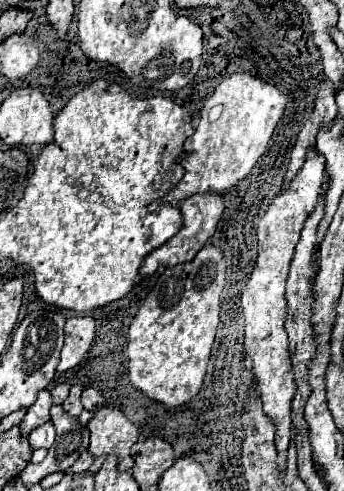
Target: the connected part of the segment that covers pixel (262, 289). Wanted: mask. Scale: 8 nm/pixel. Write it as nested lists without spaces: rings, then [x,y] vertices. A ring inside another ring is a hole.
[[[313,146],[308,151],[306,163],[302,165],[300,173],[284,187],[274,201],[268,205],[264,217],[258,223],[256,237],[258,237],[258,257],[256,257],[256,269],[248,273],[244,293],[240,293],[240,305],[244,315],[244,347],[246,347],[246,359],[250,359],[252,373],[258,381],[258,389],[264,403],[264,413],[274,419],[278,431],[276,431],[276,449],[278,449],[278,467],[284,471],[286,467],[286,453],[288,443],[292,437],[292,421],[290,421],[290,403],[296,393],[294,373],[290,365],[290,353],[288,353],[288,337],[284,327],[286,321],[286,279],[288,269],[292,261],[292,253],[296,247],[296,241],[300,239],[301,230],[306,217],[312,213],[312,209],[318,203],[320,187],[324,179],[324,157],[316,153]]]

